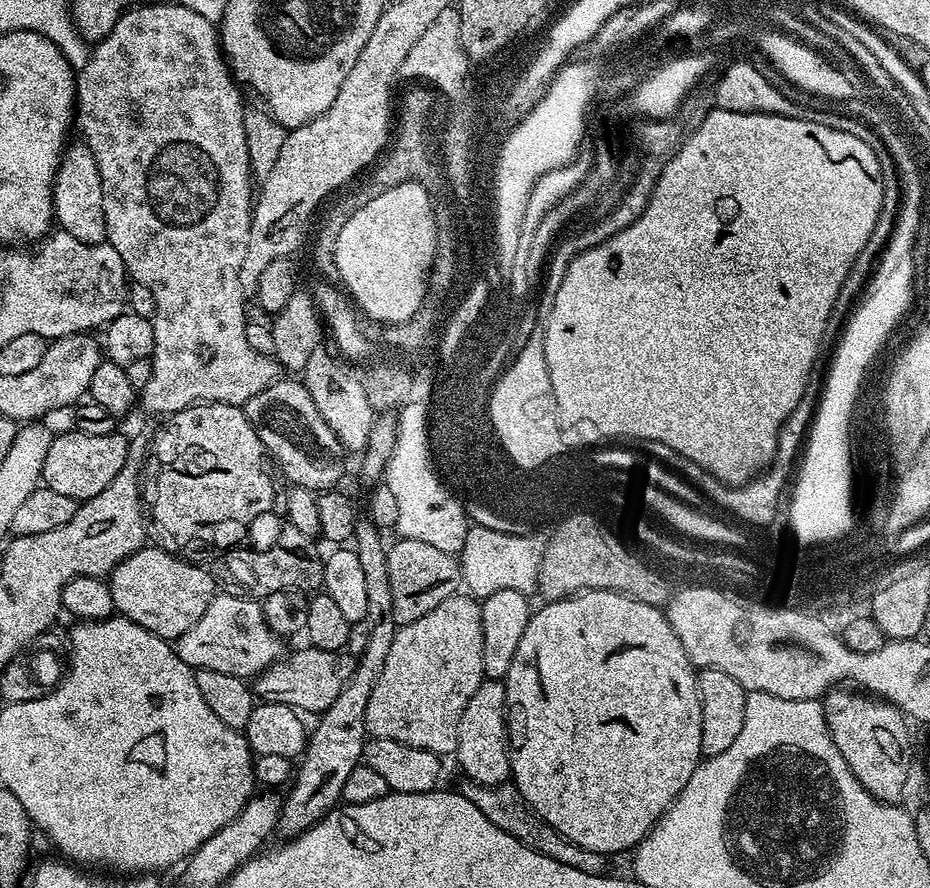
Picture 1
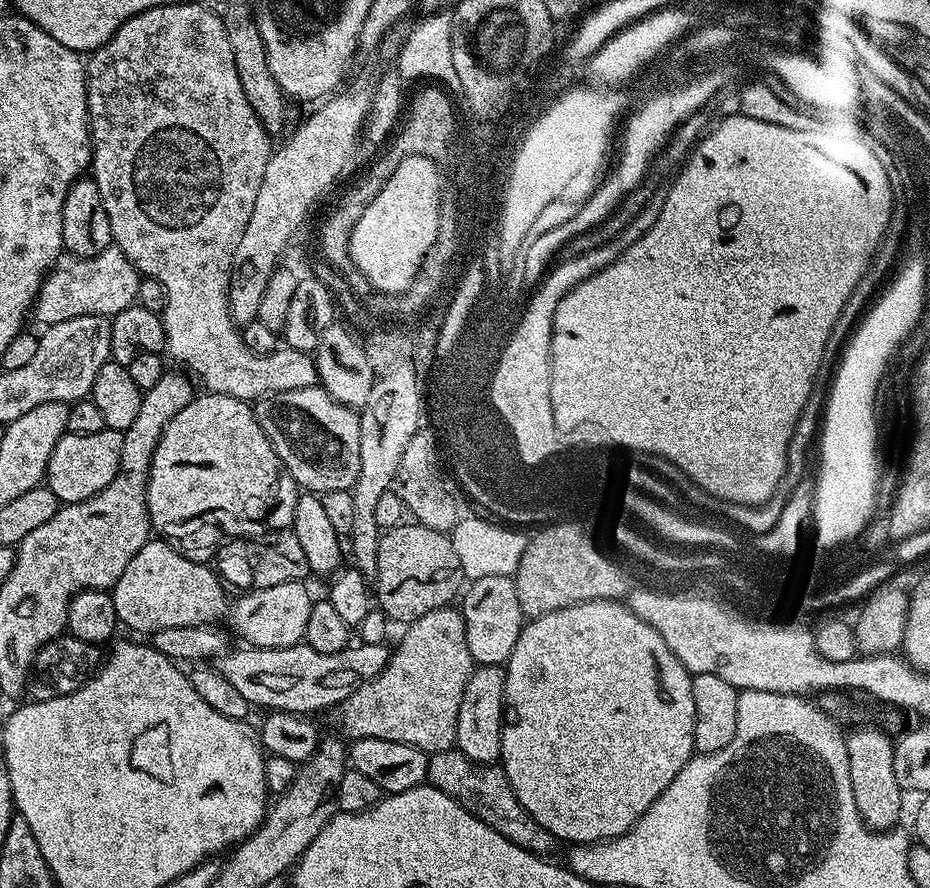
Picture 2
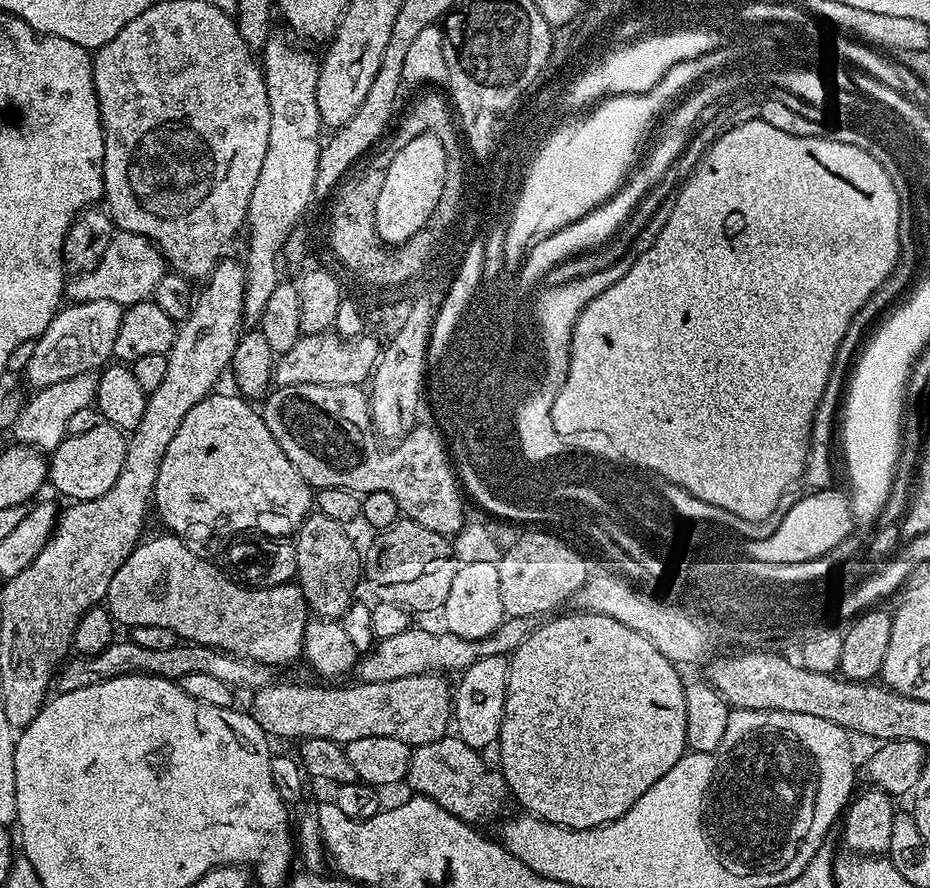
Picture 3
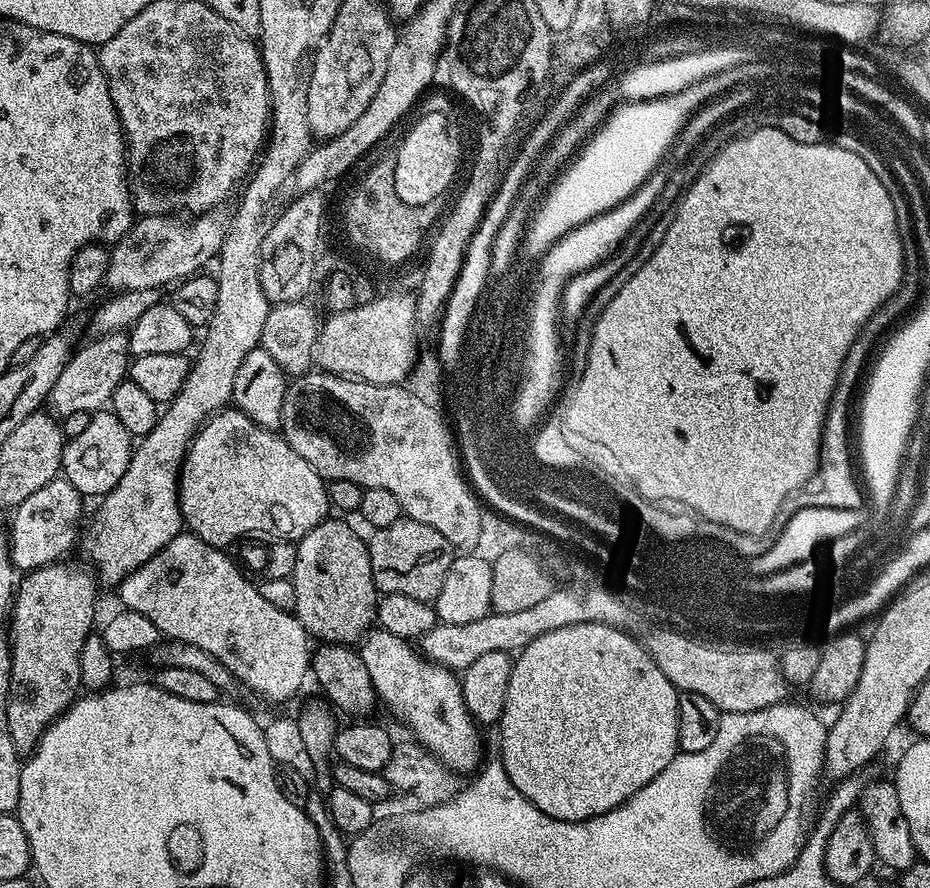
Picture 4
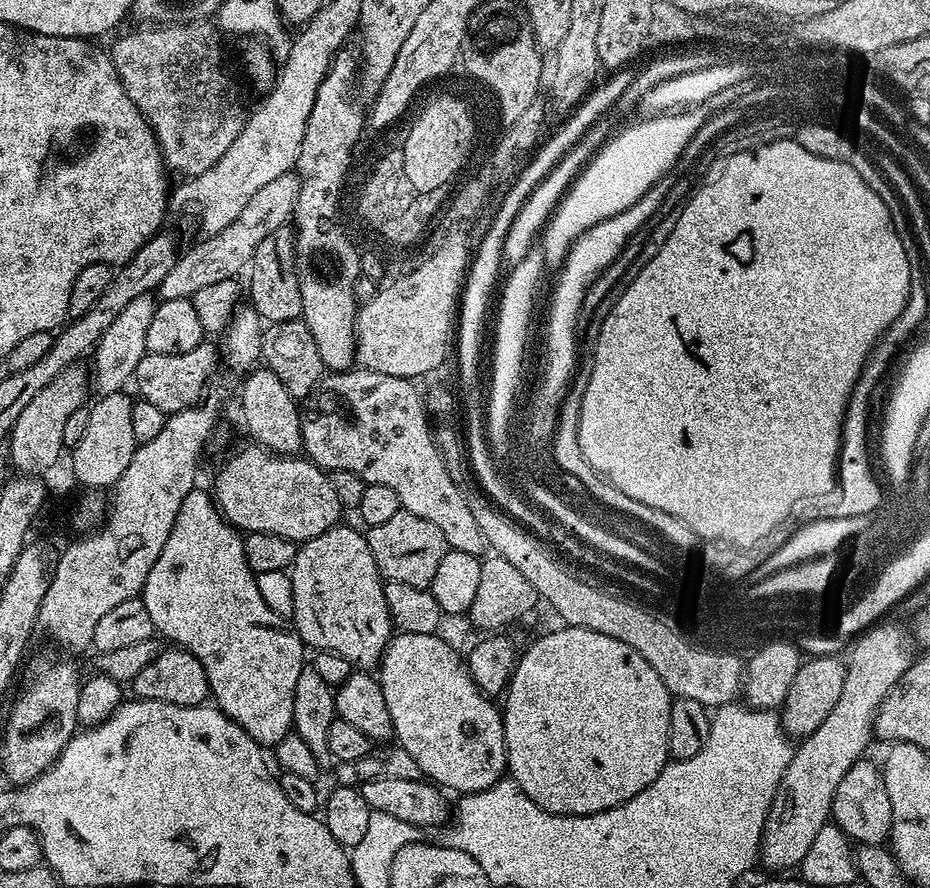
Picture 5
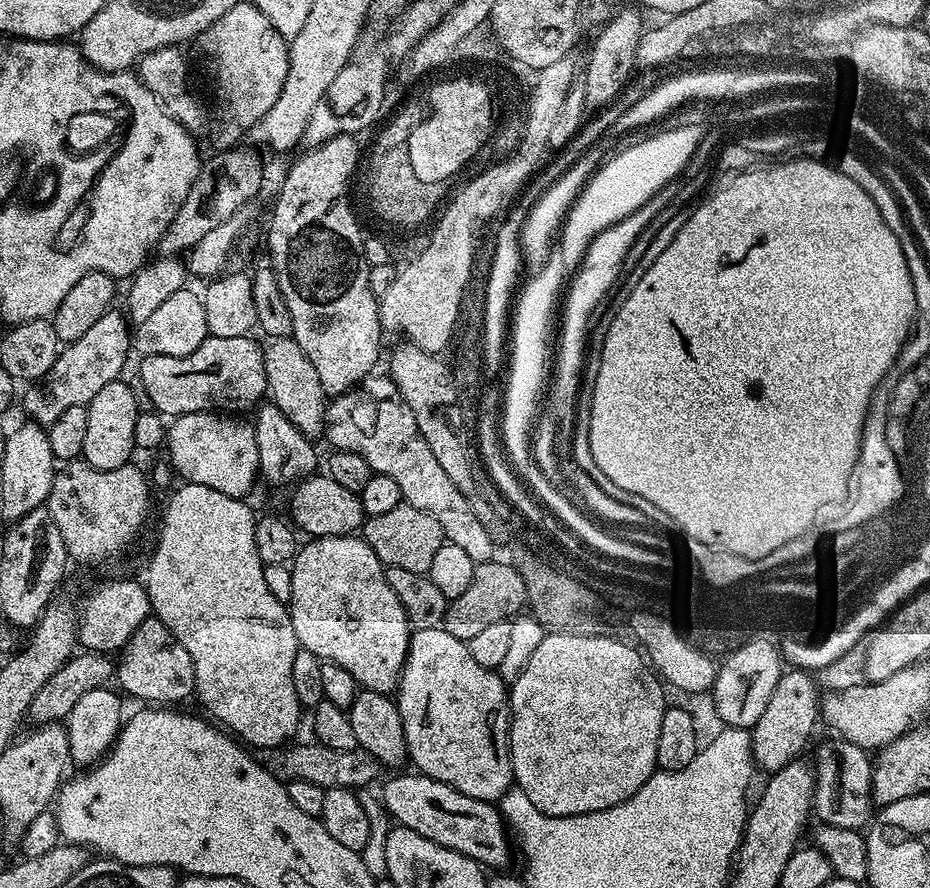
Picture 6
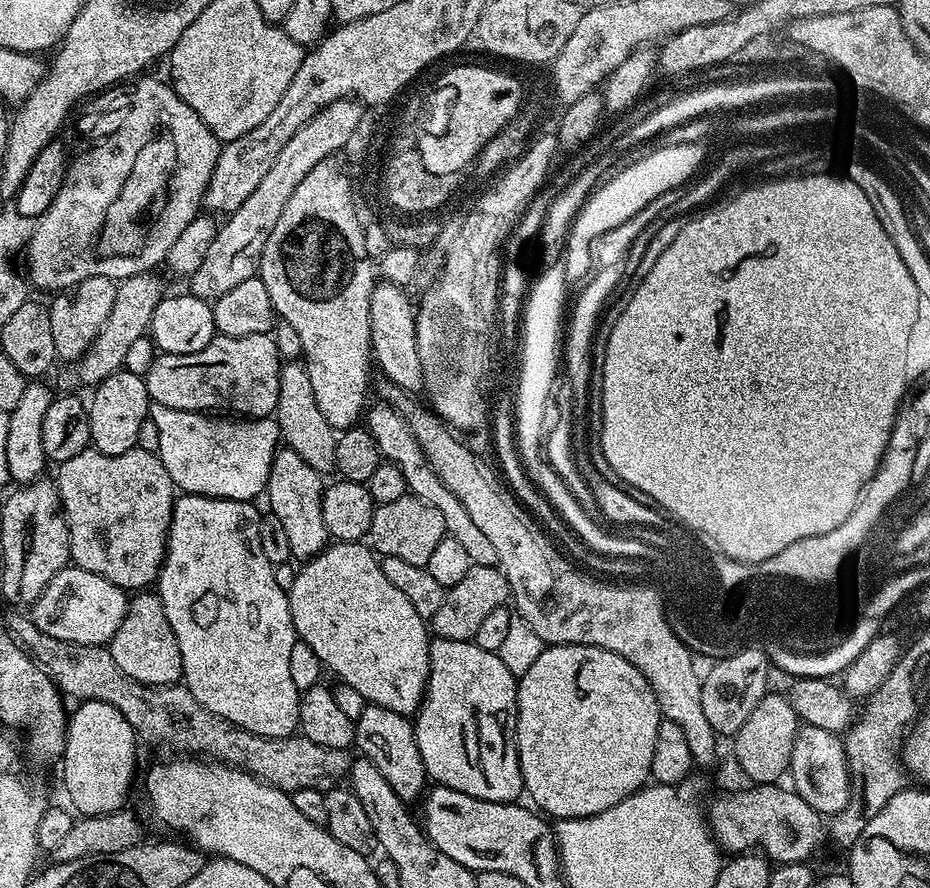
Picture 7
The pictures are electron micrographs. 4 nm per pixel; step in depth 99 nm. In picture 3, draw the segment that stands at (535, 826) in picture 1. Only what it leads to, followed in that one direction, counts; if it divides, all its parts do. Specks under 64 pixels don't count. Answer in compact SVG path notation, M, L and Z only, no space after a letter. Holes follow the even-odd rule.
M449 734L434 742L417 744L412 748L407 787L412 787L411 791L417 796L425 796L438 802L438 806L442 806L442 810L446 810L451 816L457 816L473 826L479 825L479 820L488 820L491 816L498 815L504 808L504 799L509 799L510 796L503 772L495 767L488 768L487 762L480 756L483 755L477 749L466 746L466 742L462 742L455 734Z

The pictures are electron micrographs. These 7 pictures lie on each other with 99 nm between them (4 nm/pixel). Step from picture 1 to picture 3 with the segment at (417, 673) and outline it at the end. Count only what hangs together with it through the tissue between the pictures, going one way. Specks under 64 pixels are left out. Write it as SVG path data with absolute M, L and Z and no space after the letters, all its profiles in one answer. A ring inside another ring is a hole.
M435 672L414 674L390 682L365 684L357 682L353 688L324 686L314 688L310 684L275 684L269 682L262 688L236 688L234 700L239 711L245 712L269 737L285 736L288 740L299 742L310 738L326 738L335 744L345 745L357 738L390 738L396 736L410 746L434 742L449 735L454 720L454 692L443 675Z

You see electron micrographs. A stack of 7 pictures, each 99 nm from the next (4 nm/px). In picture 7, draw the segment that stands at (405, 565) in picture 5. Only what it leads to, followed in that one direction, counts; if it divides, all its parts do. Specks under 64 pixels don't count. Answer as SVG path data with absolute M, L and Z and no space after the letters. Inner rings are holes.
M409 494L395 502L376 505L366 540L372 551L381 557L403 558L414 566L427 566L434 546L438 546L445 535L446 522L438 506L430 506L430 502L422 502L422 498Z

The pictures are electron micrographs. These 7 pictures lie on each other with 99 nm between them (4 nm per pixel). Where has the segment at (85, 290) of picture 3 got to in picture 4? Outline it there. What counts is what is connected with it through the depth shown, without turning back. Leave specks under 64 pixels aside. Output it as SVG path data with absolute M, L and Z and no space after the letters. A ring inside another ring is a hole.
M209 210L199 213L193 224L184 225L182 221L175 220L172 214L159 216L141 215L133 223L132 229L126 233L117 244L111 245L108 258L108 269L104 275L104 284L112 287L113 293L129 292L130 290L150 290L151 288L165 289L175 285L181 280L197 275L208 263L215 261L220 254L220 247L228 233L228 224L219 216L219 211Z

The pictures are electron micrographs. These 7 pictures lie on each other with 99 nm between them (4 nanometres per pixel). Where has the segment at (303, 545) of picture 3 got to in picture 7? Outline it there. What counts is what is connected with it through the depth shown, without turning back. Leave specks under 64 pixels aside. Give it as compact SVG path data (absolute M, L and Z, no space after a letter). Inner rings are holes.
M329 543L323 552L297 571L294 586L286 591L298 640L309 644L328 672L332 671L342 683L349 684L368 704L377 704L406 717L419 712L430 670L430 628L406 599L406 594L382 574L377 553L367 543Z

